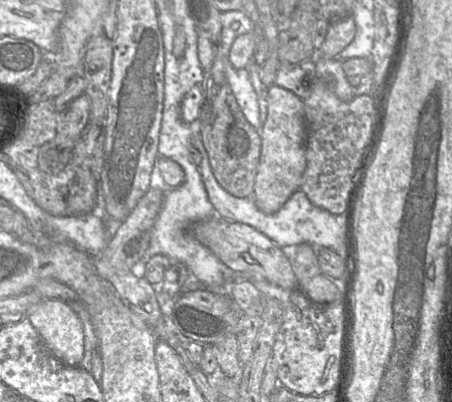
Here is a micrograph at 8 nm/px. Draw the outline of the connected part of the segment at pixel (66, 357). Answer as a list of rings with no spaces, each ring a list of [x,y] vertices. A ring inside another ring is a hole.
[[[43,299],[28,319],[54,357],[69,366],[81,363],[85,352],[83,326],[67,301]]]

